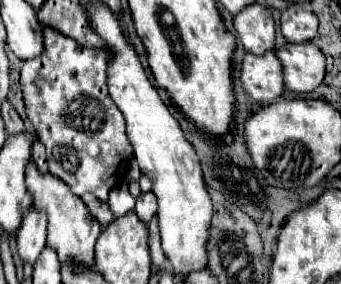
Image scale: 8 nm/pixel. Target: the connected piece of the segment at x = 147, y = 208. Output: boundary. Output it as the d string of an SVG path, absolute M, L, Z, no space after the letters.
M140 193L136 197L136 207L134 207L134 213L144 221L148 223L154 215L156 215L156 209L158 209L158 199L154 193Z

